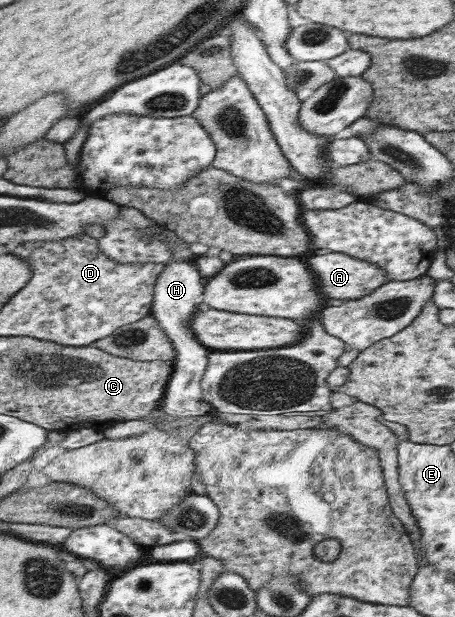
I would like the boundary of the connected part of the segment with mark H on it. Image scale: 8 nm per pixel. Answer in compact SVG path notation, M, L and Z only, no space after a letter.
M172 257L164 264L159 278L155 283L155 297L153 298L152 316L160 323L165 335L173 342L176 350L176 361L172 363L172 373L164 395L164 403L160 410L167 417L199 417L205 420L207 414L216 412L201 397L199 380L206 368L206 357L209 351L203 347L190 331L190 317L202 307L201 295L203 291L201 279L196 265L189 260L173 260Z

